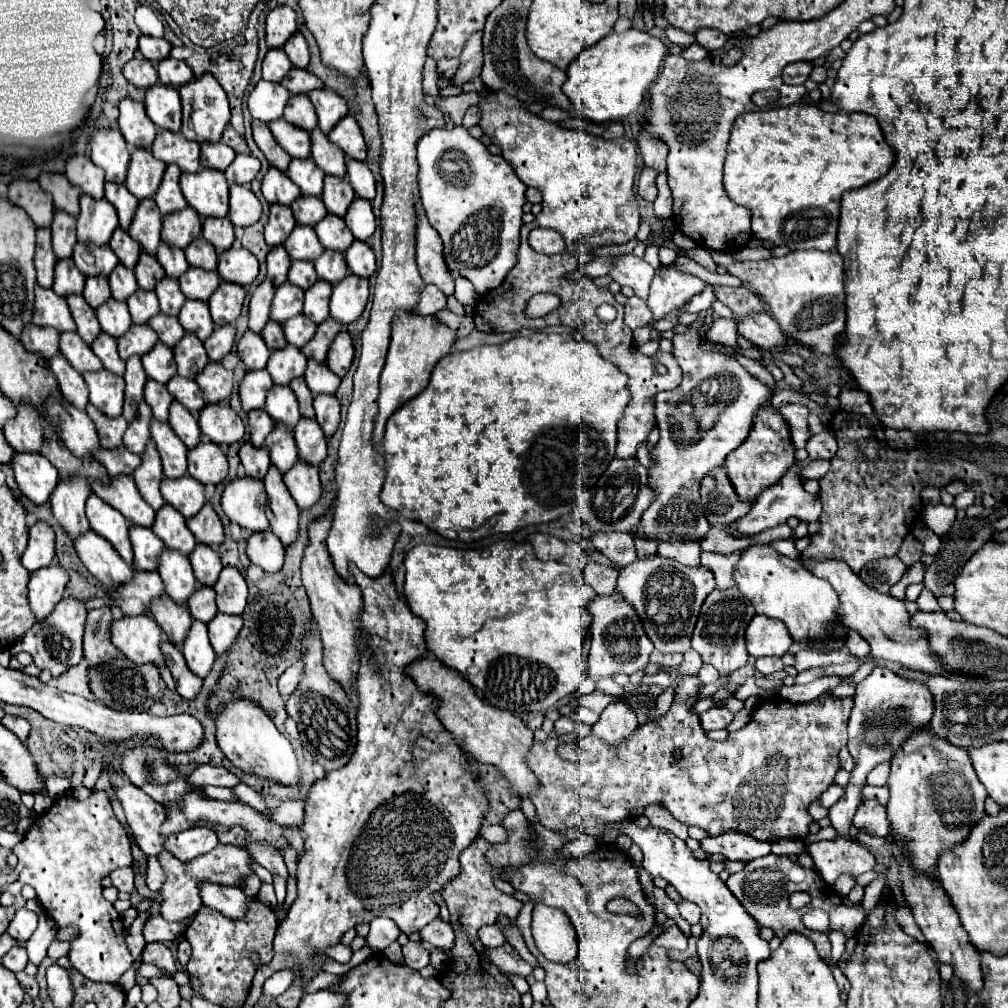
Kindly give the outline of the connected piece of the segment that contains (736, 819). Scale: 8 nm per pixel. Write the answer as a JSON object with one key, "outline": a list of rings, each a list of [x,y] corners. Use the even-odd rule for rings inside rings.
{"outline":[[[699,677],[681,681],[675,689],[675,701],[669,713],[657,721],[649,721],[647,725],[637,727],[633,735],[619,745],[607,745],[593,735],[577,739],[577,763],[571,763],[557,753],[557,747],[565,743],[565,735],[551,737],[545,743],[533,743],[529,753],[529,767],[541,781],[541,793],[533,797],[541,825],[559,833],[571,827],[591,829],[595,825],[629,819],[629,815],[639,817],[647,805],[663,805],[671,811],[673,817],[679,817],[687,825],[705,829],[711,837],[723,835],[727,831],[741,831],[753,839],[769,843],[783,837],[805,839],[813,821],[807,811],[809,805],[835,783],[835,775],[841,769],[837,755],[839,749],[847,744],[847,719],[853,707],[853,699],[835,699],[829,693],[821,695],[819,701],[801,705],[789,703],[781,697],[765,699],[759,707],[755,707],[751,721],[741,731],[731,733],[725,743],[721,743],[709,739],[703,733],[699,717],[691,711],[699,689]],[[675,749],[681,749],[681,757],[677,761],[673,761]]]}

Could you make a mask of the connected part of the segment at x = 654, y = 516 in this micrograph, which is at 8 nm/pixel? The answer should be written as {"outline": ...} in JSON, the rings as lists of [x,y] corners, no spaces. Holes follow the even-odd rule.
{"outline":[[[697,320],[683,334],[675,335],[675,359],[683,371],[683,381],[677,389],[655,397],[655,417],[661,439],[651,451],[657,465],[649,469],[649,477],[653,477],[653,485],[657,485],[657,501],[653,501],[645,517],[641,517],[637,535],[657,539],[701,539],[707,533],[709,521],[701,509],[699,481],[713,467],[723,465],[727,453],[747,439],[757,411],[773,397],[773,389],[755,379],[745,367],[727,365],[727,357],[701,351],[697,329],[702,323]],[[681,417],[689,417],[695,429],[681,429]],[[699,419],[707,421],[711,427],[701,429]]]}

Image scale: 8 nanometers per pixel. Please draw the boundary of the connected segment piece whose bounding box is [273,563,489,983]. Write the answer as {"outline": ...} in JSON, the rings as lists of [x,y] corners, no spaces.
{"outline":[[[354,563],[349,565],[349,571],[355,577],[357,587],[361,589],[363,595],[363,613],[361,613],[361,629],[363,629],[363,637],[365,643],[369,645],[369,649],[373,649],[373,657],[377,657],[377,673],[369,673],[369,669],[365,669],[365,673],[361,673],[361,677],[357,677],[357,697],[359,697],[359,709],[357,709],[357,725],[359,725],[359,733],[357,733],[357,745],[355,745],[355,753],[351,757],[351,761],[337,769],[337,771],[329,771],[325,775],[325,779],[315,781],[315,785],[311,787],[307,799],[305,799],[305,823],[301,825],[301,831],[307,835],[305,839],[305,853],[299,857],[299,867],[297,867],[297,899],[293,901],[285,921],[279,923],[277,933],[275,933],[275,941],[273,941],[273,951],[275,955],[281,957],[295,957],[297,963],[293,967],[289,967],[295,975],[299,975],[303,979],[303,983],[307,983],[309,979],[313,979],[317,973],[323,971],[323,965],[327,961],[333,961],[329,955],[325,955],[325,951],[333,945],[341,943],[341,937],[345,931],[349,931],[351,927],[357,927],[359,923],[369,923],[373,917],[389,917],[393,919],[399,929],[405,935],[415,933],[417,929],[425,927],[429,921],[433,921],[433,917],[439,915],[439,907],[437,903],[433,903],[431,893],[433,891],[441,891],[441,885],[445,881],[449,881],[449,877],[457,875],[459,869],[459,855],[461,851],[471,845],[471,841],[479,835],[479,829],[483,825],[483,819],[489,811],[489,799],[483,791],[483,783],[479,779],[479,775],[467,767],[463,769],[463,763],[467,761],[465,755],[461,753],[461,747],[457,745],[457,741],[451,737],[451,733],[441,725],[441,721],[437,719],[437,709],[441,705],[441,701],[431,695],[425,693],[417,687],[417,683],[407,675],[407,667],[417,661],[423,659],[429,651],[425,645],[425,621],[415,617],[409,607],[401,601],[401,597],[395,591],[395,583],[389,575],[389,571],[385,571],[385,577],[381,577],[381,581],[369,581],[369,577],[363,577],[363,573],[357,569]]]}

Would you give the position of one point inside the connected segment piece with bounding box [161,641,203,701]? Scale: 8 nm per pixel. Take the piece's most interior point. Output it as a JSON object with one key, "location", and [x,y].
{"location":[188,685]}

